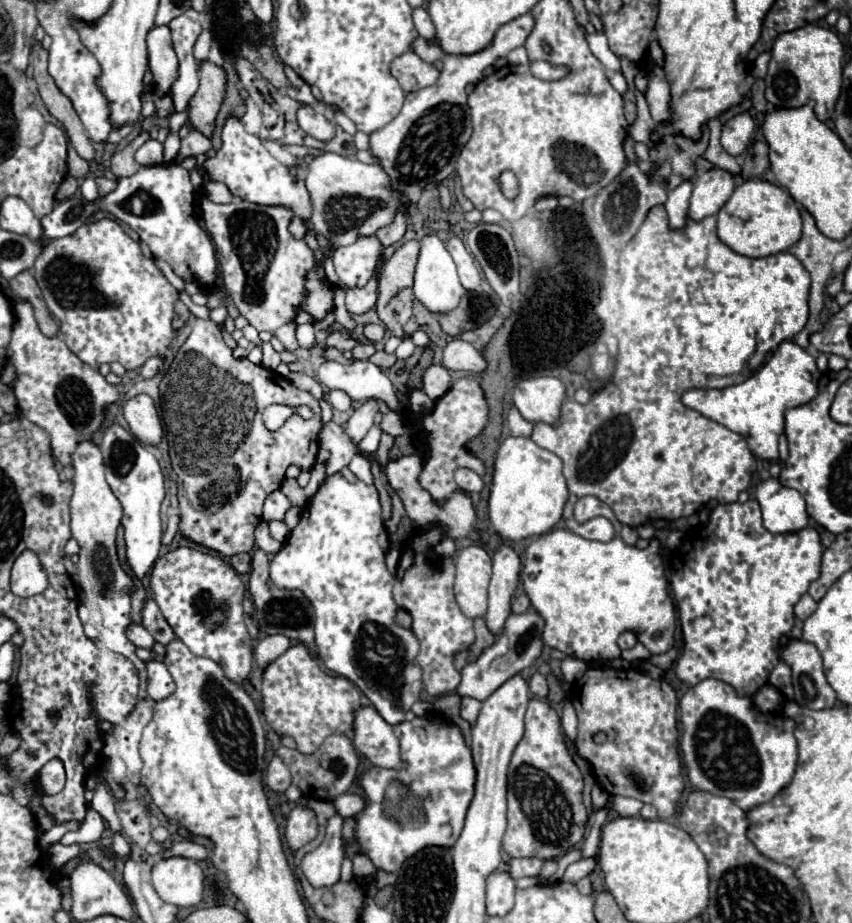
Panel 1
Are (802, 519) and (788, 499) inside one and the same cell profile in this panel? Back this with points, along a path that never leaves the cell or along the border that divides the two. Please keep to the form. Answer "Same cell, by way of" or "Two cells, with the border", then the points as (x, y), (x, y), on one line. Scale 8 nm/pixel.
Same cell, by way of (792, 509)

